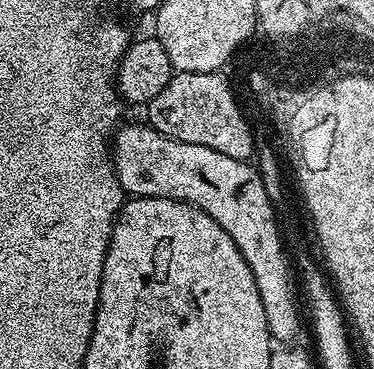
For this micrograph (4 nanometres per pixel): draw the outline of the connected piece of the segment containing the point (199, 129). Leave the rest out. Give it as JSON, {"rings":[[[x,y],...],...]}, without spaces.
{"rings":[[[221,71],[176,72],[171,81],[167,81],[167,89],[160,91],[148,103],[148,126],[187,145],[207,145],[207,149],[215,149],[215,153],[227,153],[227,157],[252,160],[255,148],[229,95],[234,84],[223,76]]]}

